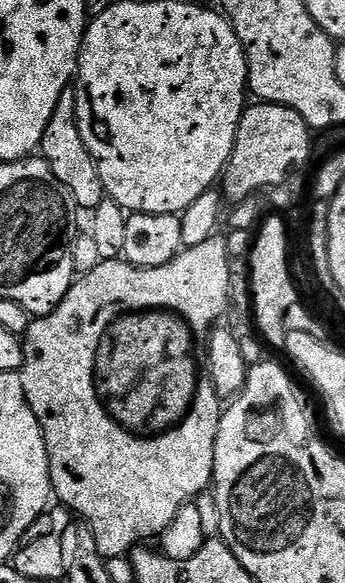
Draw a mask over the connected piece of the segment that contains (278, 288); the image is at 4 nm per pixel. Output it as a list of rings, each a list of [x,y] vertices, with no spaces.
[[[272,217],[259,226],[256,246],[252,249],[252,301],[256,304],[256,325],[259,336],[269,345],[283,346],[286,332],[284,320],[290,307],[298,301],[296,285],[288,270],[288,233],[278,218]]]

